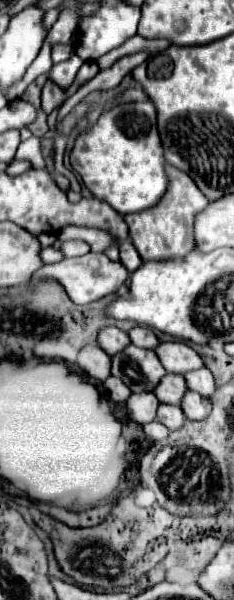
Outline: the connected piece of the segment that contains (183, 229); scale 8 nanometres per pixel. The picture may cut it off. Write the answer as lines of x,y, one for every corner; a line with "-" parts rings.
165,164
165,170
167,170
169,186
167,186
167,192
163,194
163,198
149,210
141,210
141,212
123,216
129,226
129,238
145,262
179,258
179,256
185,256
187,252
191,252
195,248
193,218
199,210
203,210
203,206
209,204
205,194
195,186
195,182
183,170
177,170
171,164

